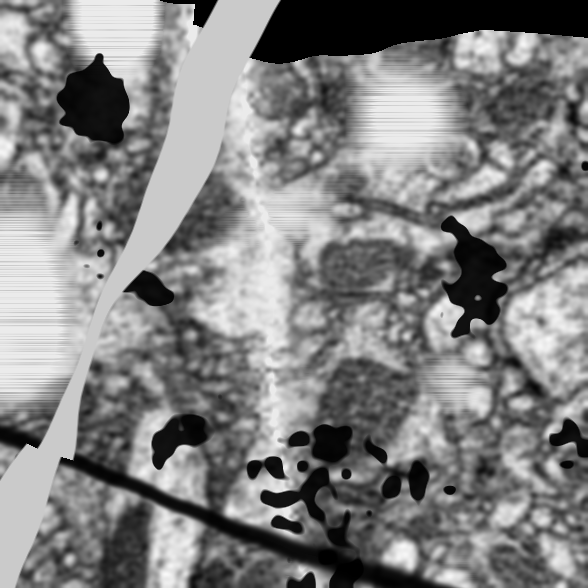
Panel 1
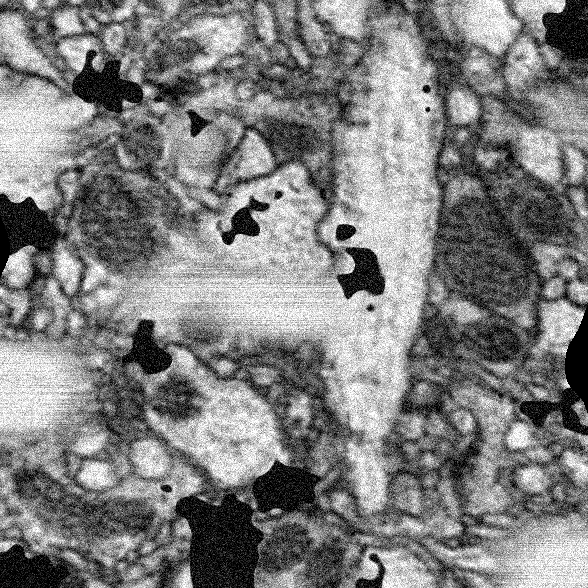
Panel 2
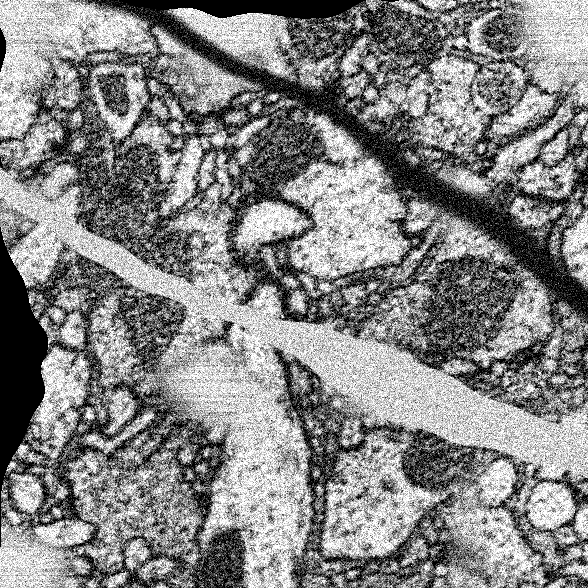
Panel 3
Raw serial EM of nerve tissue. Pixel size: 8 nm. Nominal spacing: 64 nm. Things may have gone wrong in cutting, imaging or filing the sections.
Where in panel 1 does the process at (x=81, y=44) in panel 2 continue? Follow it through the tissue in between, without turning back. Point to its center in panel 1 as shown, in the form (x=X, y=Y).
(x=489, y=178)

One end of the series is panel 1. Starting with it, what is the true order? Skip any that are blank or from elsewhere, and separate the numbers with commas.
1, 3, 2

